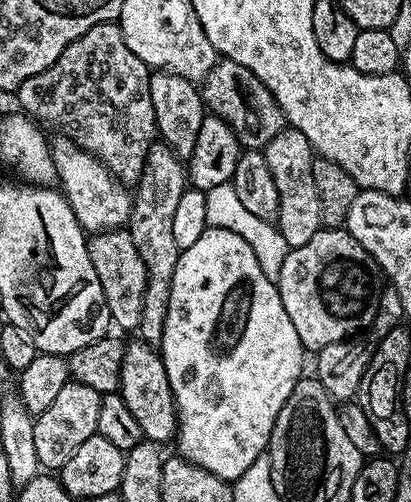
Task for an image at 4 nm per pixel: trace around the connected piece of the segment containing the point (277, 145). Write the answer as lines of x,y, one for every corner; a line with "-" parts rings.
287,126
275,134
262,151
267,165
270,166
270,174
274,174
274,186
278,186
278,214
274,223
288,243
289,249
306,246
306,242
310,242
310,238
314,238
314,234
322,227
318,190
314,186
312,173
312,144
306,134

